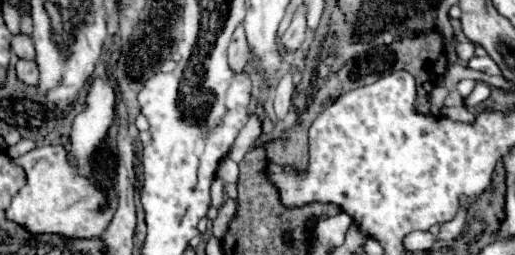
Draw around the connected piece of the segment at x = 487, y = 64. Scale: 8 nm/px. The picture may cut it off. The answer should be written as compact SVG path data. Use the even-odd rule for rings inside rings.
M471 57L467 67L489 73L489 75L499 75L499 67L495 67L495 61L491 57Z

